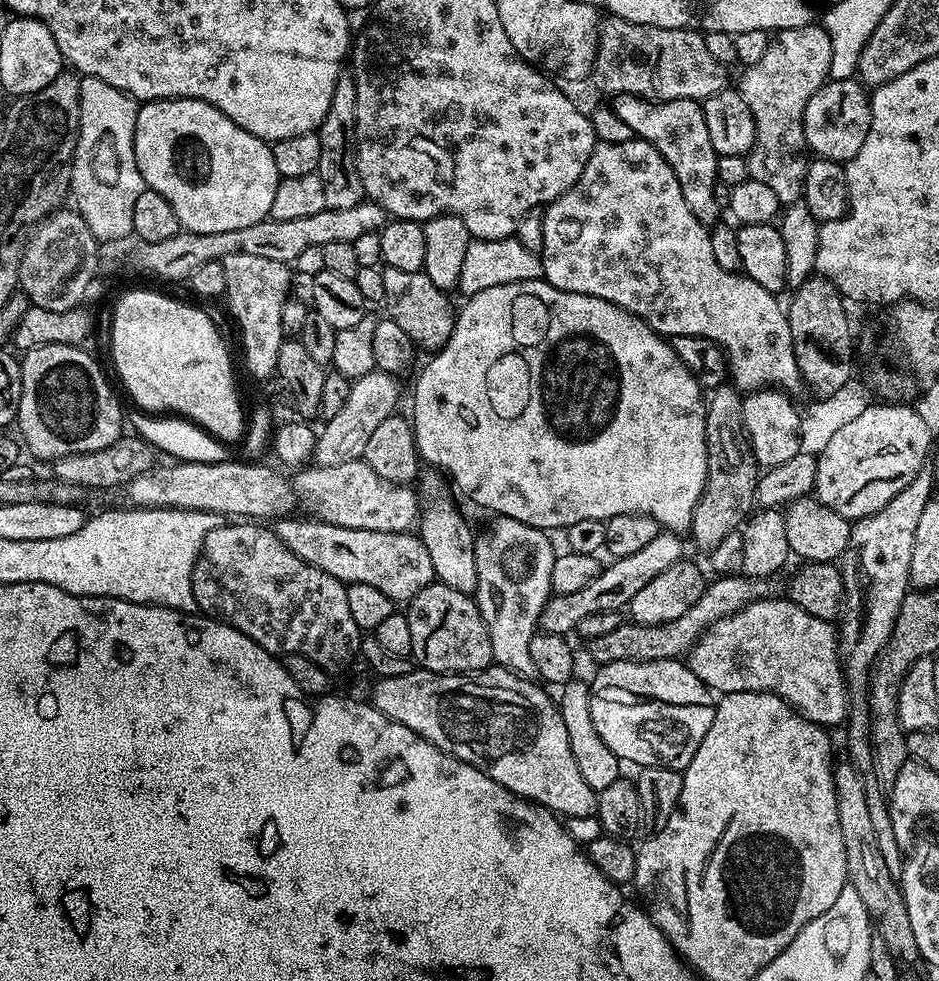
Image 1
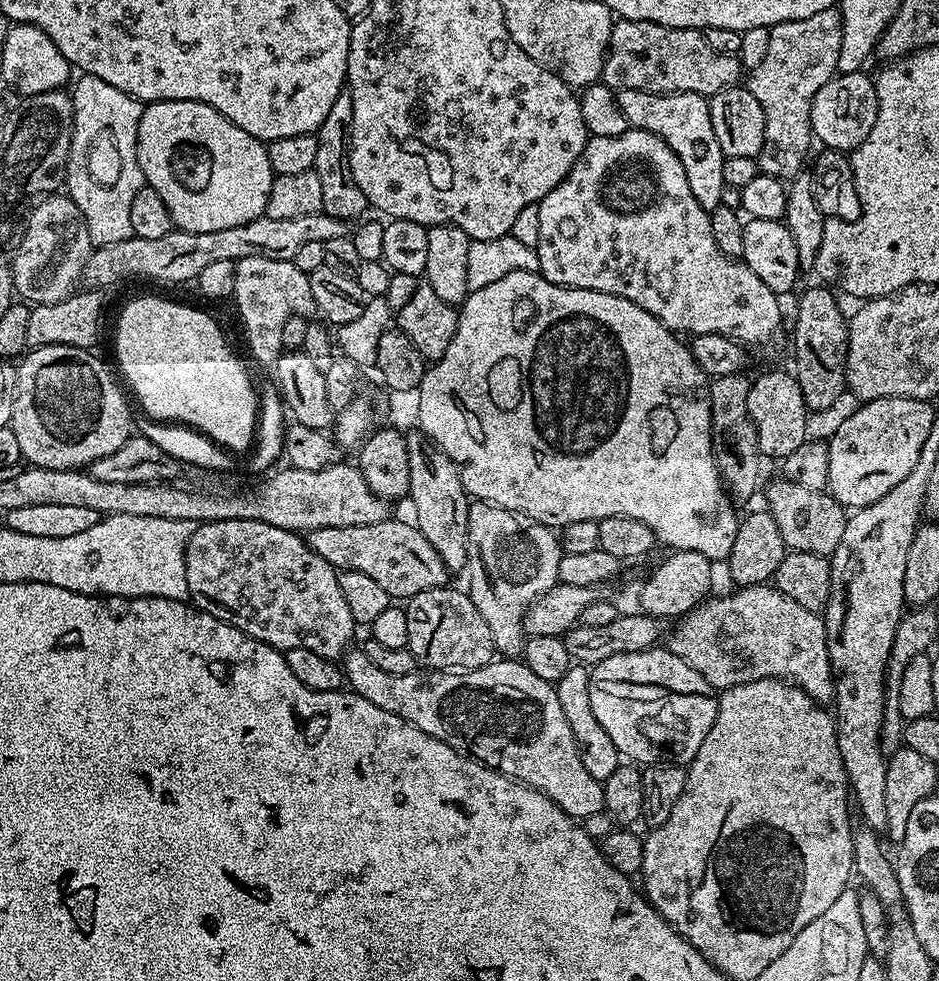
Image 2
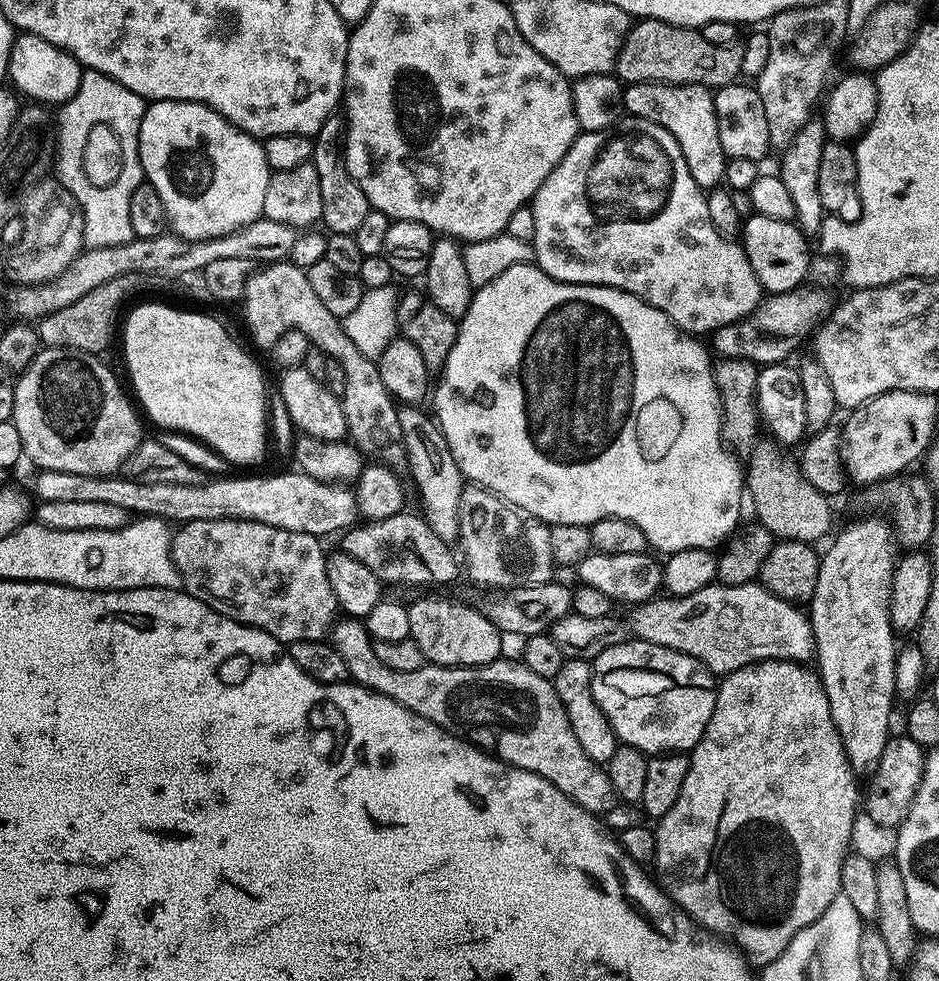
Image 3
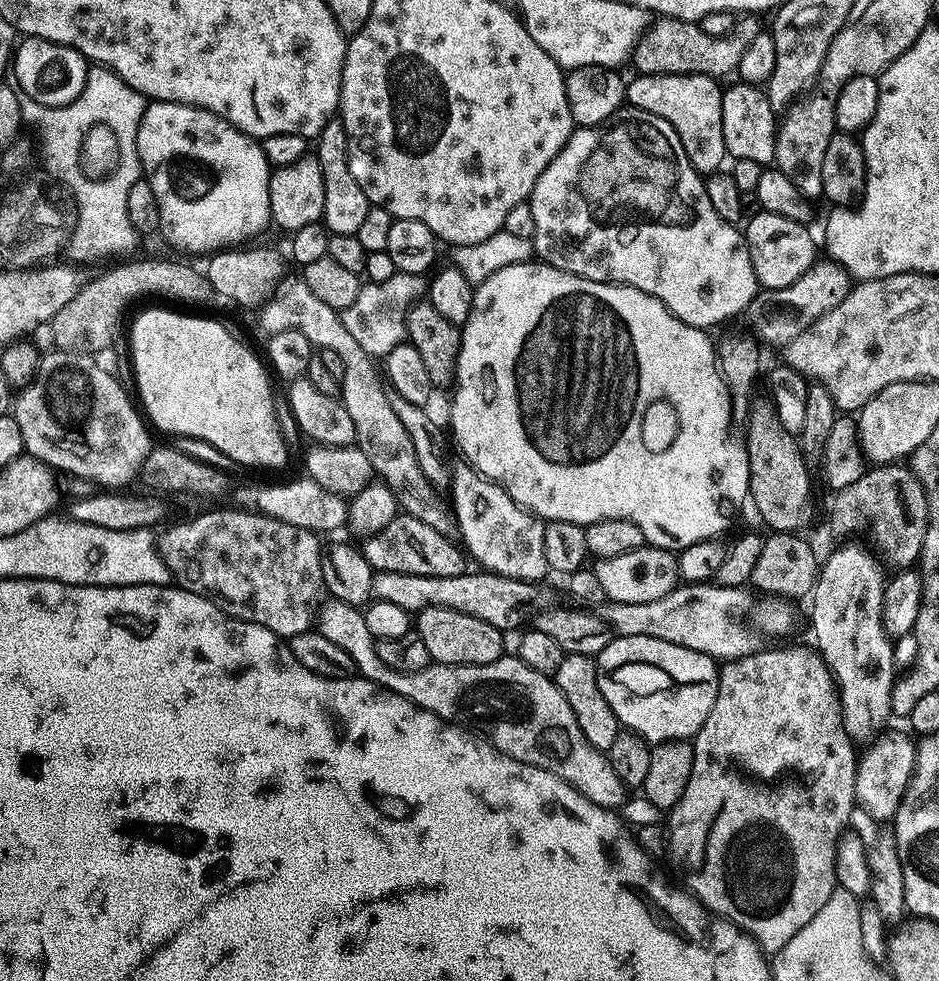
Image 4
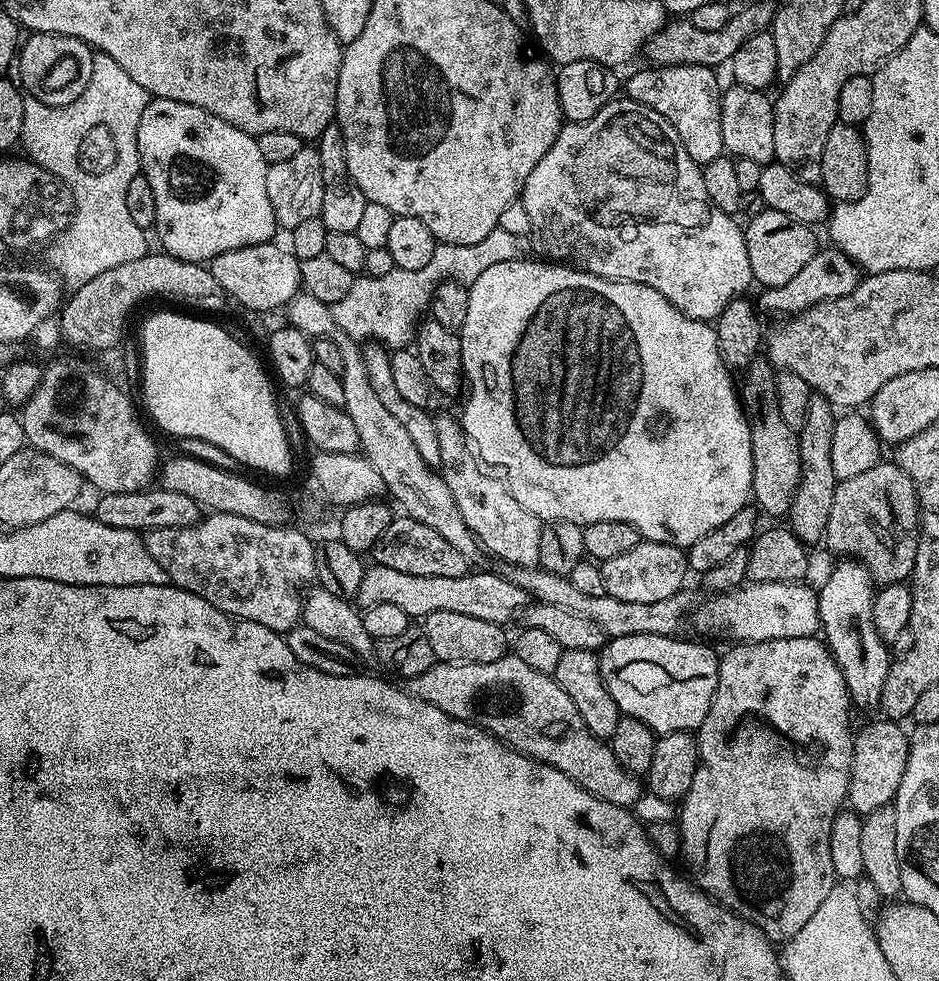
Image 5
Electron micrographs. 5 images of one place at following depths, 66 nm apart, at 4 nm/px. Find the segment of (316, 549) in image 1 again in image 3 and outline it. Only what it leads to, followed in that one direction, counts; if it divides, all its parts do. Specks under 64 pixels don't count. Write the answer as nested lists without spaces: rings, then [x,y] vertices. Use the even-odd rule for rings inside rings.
[[[411,510],[399,512],[390,518],[357,523],[347,529],[339,540],[339,551],[374,570],[376,577],[385,585],[448,584],[462,572],[457,553],[455,556],[448,549],[451,548],[449,541],[438,538],[438,534],[434,534],[434,530],[430,530],[424,521],[423,515],[416,513],[415,516]]]

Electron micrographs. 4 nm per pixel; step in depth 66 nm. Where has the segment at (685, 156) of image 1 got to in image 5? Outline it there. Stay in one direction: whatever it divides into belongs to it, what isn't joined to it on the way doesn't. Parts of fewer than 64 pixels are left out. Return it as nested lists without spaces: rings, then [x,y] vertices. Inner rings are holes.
[[[675,64],[665,68],[644,66],[641,72],[636,72],[629,78],[628,84],[626,80],[627,99],[637,100],[639,104],[650,106],[650,110],[662,114],[662,118],[666,118],[666,122],[670,122],[670,126],[678,130],[678,138],[682,138],[682,146],[686,146],[686,154],[690,154],[694,163],[701,166],[709,164],[711,160],[718,158],[724,152],[722,122],[720,121],[722,84],[716,81],[716,74],[713,69],[697,64]]]

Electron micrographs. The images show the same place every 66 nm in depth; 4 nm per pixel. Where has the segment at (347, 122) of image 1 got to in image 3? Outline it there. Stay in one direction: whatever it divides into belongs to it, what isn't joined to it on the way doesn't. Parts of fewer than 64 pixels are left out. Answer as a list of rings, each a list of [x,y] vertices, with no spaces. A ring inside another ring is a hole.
[[[333,114],[319,128],[312,145],[311,164],[318,170],[318,183],[322,186],[322,214],[320,219],[329,233],[353,235],[370,211],[366,194],[362,194],[362,186],[350,178],[348,168],[344,165],[344,154],[338,141],[345,135],[346,120],[343,115]]]

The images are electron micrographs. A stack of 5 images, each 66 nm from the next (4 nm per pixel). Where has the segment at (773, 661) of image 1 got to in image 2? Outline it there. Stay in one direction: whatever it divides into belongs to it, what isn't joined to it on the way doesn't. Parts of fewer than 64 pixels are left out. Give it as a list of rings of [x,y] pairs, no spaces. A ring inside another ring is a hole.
[[[755,584],[717,600],[709,598],[675,624],[671,652],[694,666],[712,688],[723,690],[772,676],[795,684],[817,702],[831,701],[836,695],[823,619],[774,586]]]

